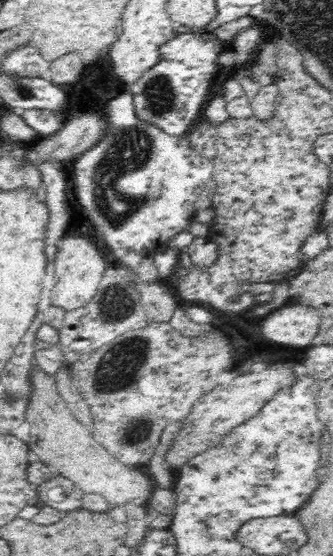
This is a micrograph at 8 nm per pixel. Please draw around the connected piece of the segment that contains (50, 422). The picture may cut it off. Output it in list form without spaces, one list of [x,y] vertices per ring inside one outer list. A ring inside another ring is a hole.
[[[35,365],[29,371],[29,382],[32,383],[32,397],[25,418],[31,424],[30,440],[27,442],[27,445],[31,443],[31,461],[52,466],[84,493],[96,493],[113,507],[123,508],[125,503],[131,501],[137,505],[147,505],[154,491],[149,477],[137,467],[120,463],[93,439],[91,430],[77,421],[67,403],[59,396],[53,375]]]

